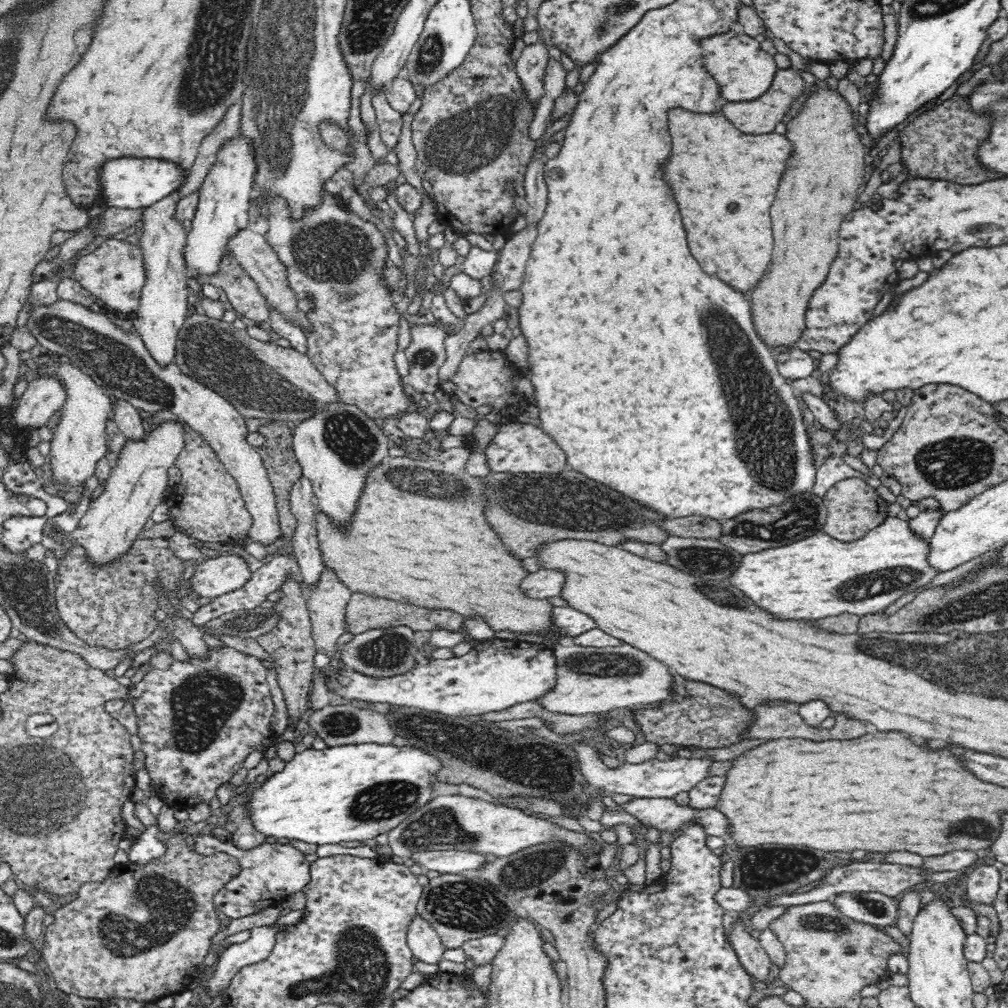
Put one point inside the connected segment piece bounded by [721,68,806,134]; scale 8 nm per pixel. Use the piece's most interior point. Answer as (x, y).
(760, 115)

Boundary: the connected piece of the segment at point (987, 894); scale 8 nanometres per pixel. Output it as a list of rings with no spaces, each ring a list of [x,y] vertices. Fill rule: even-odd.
[[[980,865],[968,874],[967,895],[973,904],[993,905],[999,891],[1001,874],[996,866]]]

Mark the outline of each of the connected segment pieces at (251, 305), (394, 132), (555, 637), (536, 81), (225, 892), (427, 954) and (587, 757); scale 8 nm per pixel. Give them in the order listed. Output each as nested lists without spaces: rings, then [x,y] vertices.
[[[226,250],[218,262],[216,274],[202,274],[192,276],[202,286],[211,284],[214,288],[222,288],[231,308],[237,310],[242,316],[261,323],[269,320],[268,302],[266,297],[258,290],[258,284],[241,267],[230,250]]]
[[[380,88],[378,92],[373,90],[371,100],[375,108],[381,139],[387,147],[395,147],[400,136],[400,130],[402,130],[402,114],[390,106],[384,88]]]
[[[568,606],[554,607],[550,610],[550,621],[552,621],[552,626],[550,626],[550,630],[546,634],[500,630],[500,632],[494,631],[493,638],[538,643],[551,647],[558,642],[567,643],[571,638],[597,627],[594,620],[588,615]]]
[[[541,43],[526,45],[520,57],[515,60],[518,81],[534,108],[544,96],[546,64],[548,64],[548,51]]]
[[[204,835],[198,840],[195,851],[202,856],[226,853],[239,862],[239,875],[222,886],[213,897],[216,908],[231,919],[278,906],[288,894],[302,890],[310,882],[309,862],[304,858],[304,853],[287,842],[264,843],[250,850],[240,850],[232,845],[232,841],[220,841],[211,835]]]
[[[418,915],[408,930],[407,943],[412,951],[412,957],[420,963],[438,965],[443,960],[445,946],[428,922]]]
[[[576,740],[568,747],[574,749],[574,757],[578,757],[578,769],[586,782],[594,788],[605,790],[608,794],[627,794],[636,798],[673,798],[678,792],[686,792],[694,788],[708,776],[708,768],[712,764],[710,757],[705,759],[686,759],[676,757],[668,761],[652,759],[640,764],[624,763],[619,767],[609,768],[598,758],[596,751],[587,741]]]

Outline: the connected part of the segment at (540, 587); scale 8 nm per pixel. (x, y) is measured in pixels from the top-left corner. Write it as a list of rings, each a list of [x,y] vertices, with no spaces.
[[[538,570],[534,574],[528,574],[528,578],[520,582],[522,593],[535,599],[558,596],[562,586],[564,586],[564,577],[558,570],[556,572],[554,570]]]

